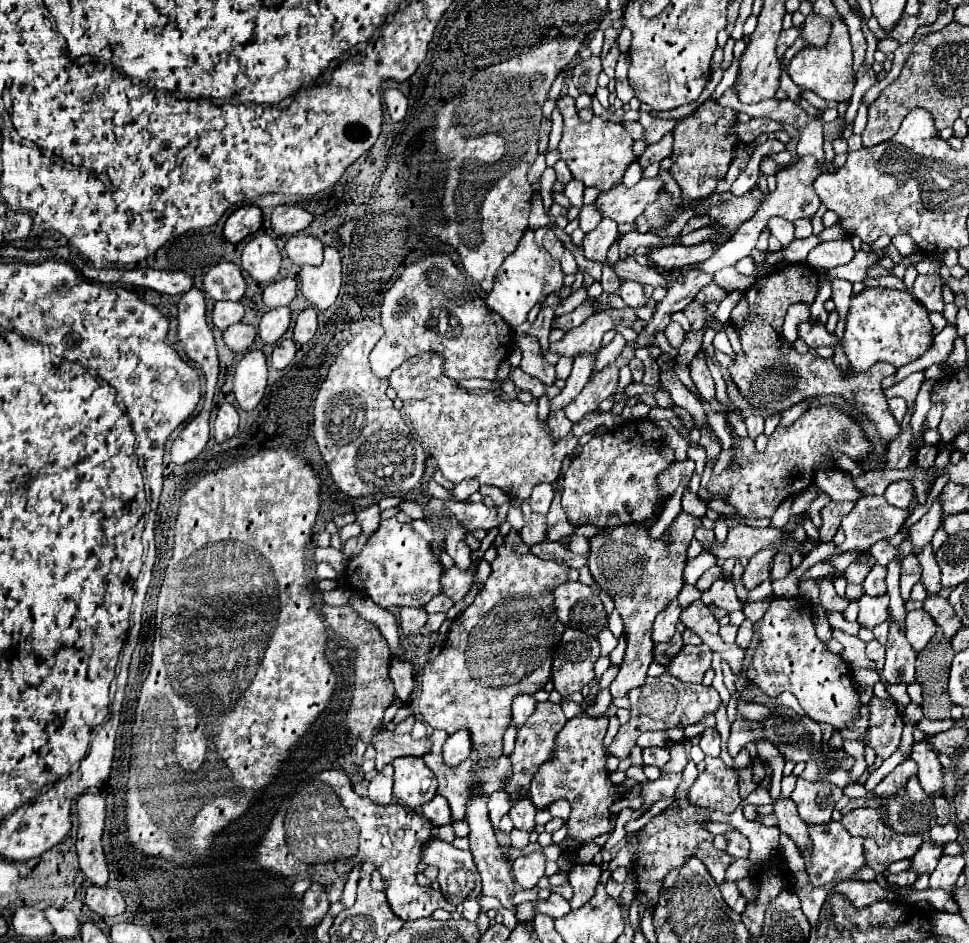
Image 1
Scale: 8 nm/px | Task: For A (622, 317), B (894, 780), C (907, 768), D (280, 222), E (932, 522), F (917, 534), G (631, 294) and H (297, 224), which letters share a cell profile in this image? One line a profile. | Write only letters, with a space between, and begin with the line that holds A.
A
B C
D H
E F
G

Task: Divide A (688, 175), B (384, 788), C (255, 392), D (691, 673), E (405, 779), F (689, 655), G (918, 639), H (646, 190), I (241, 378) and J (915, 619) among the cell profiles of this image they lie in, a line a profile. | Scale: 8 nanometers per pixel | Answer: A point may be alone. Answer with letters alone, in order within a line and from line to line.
A
B
C I
D F
E
G J
H

